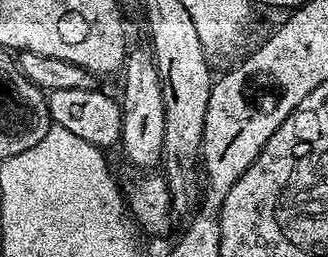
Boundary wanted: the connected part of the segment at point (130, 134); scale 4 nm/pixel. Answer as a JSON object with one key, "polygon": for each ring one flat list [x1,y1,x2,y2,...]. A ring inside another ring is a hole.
{"polygon":[[153,55,138,56,127,59,124,65,126,72,126,89,120,95,122,106,122,139,120,149,138,170,154,170,163,163,164,150,164,85]]}

